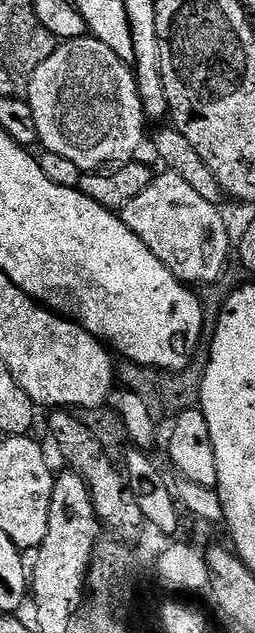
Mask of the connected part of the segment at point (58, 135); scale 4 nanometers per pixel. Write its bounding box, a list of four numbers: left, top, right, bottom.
[26,38,145,172]

